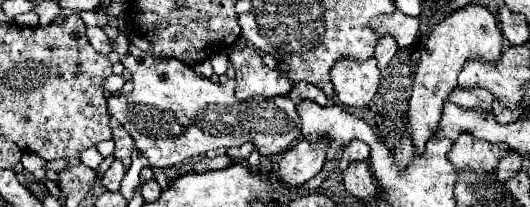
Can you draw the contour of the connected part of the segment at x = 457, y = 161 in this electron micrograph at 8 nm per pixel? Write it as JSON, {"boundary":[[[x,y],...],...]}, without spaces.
{"boundary":[[[464,135],[454,141],[448,157],[456,165],[456,169],[482,169],[482,171],[494,173],[500,159],[508,153],[510,153],[510,147],[504,143],[492,145],[488,141],[480,141]]]}

